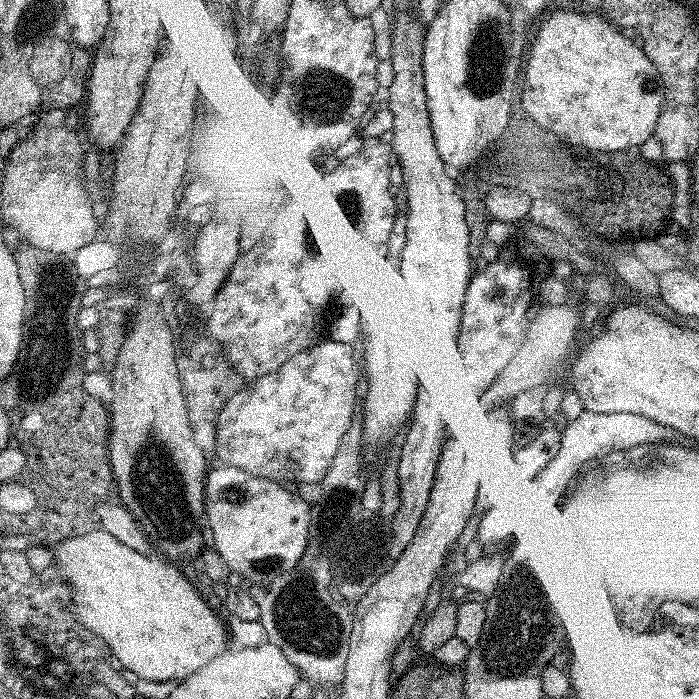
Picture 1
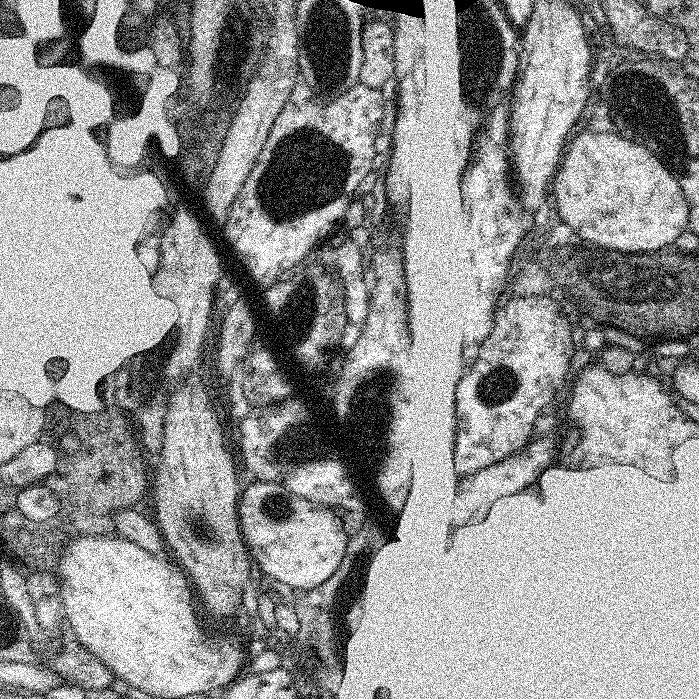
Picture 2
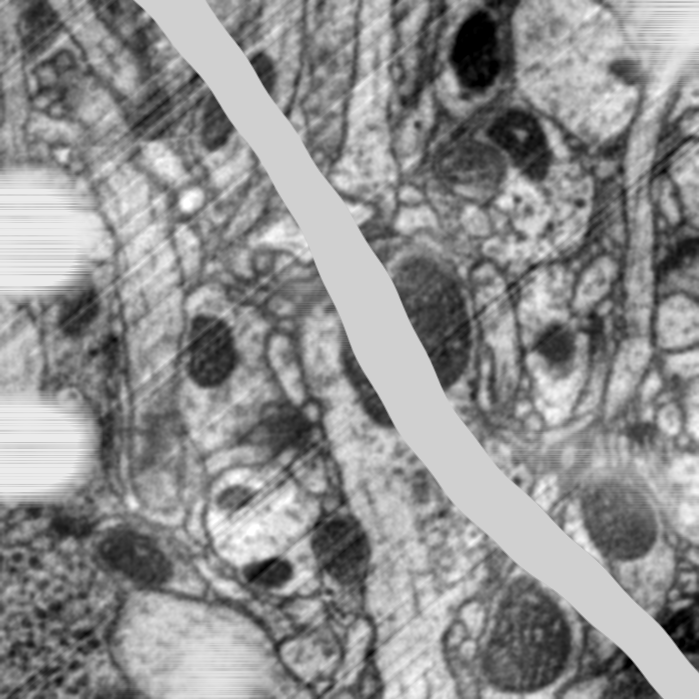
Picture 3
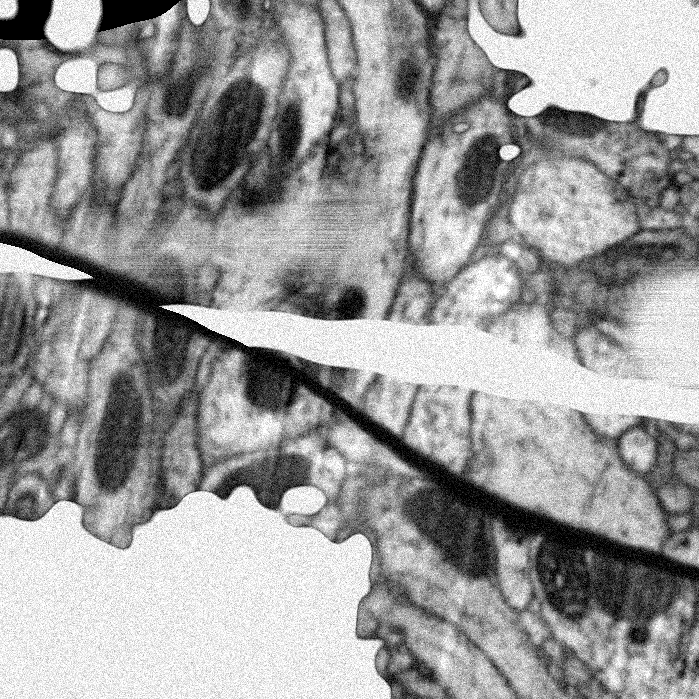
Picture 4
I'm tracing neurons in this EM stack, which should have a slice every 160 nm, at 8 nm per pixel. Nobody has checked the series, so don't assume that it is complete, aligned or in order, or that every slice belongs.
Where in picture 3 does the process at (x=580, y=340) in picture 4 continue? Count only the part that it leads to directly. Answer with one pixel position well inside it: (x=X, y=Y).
(x=680, y=321)

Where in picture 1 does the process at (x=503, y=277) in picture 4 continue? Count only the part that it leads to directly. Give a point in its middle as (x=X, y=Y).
(x=494, y=331)

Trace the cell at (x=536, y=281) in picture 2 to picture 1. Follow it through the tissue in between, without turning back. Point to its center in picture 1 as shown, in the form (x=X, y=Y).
(x=507, y=204)

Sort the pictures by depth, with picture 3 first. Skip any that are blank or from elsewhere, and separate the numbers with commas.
3, 1, 2, 4

